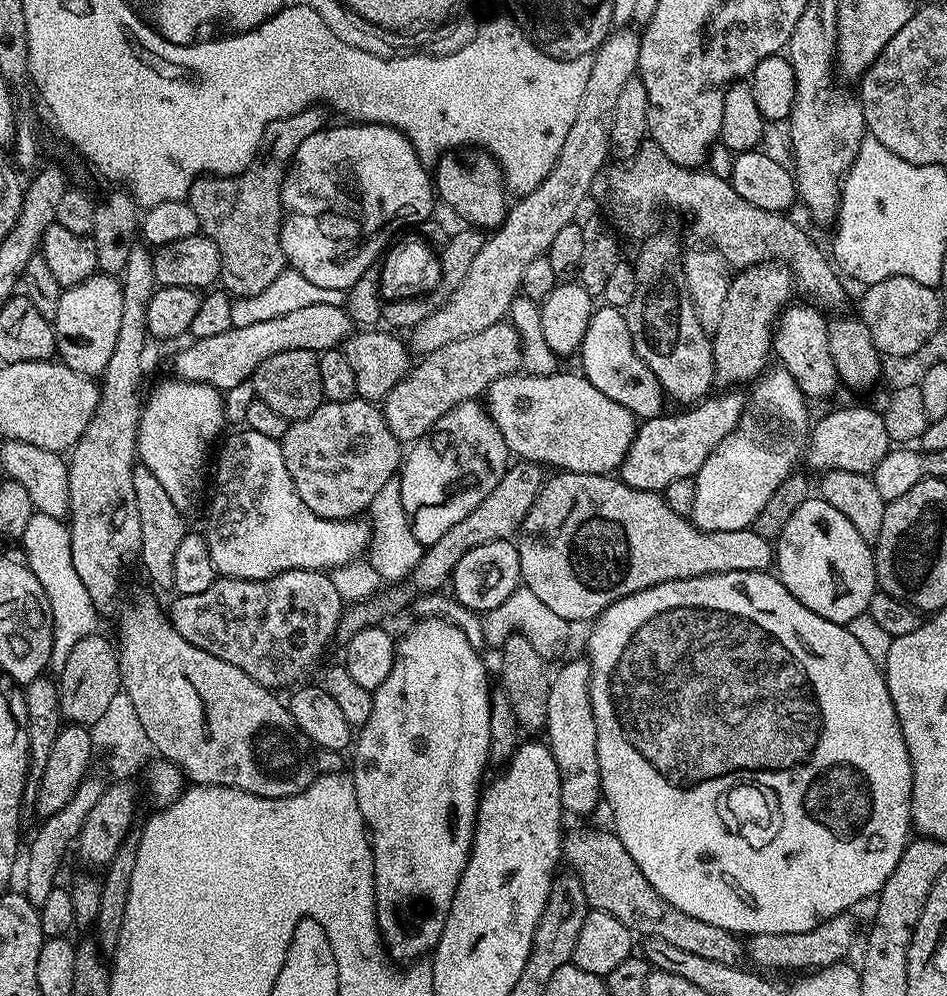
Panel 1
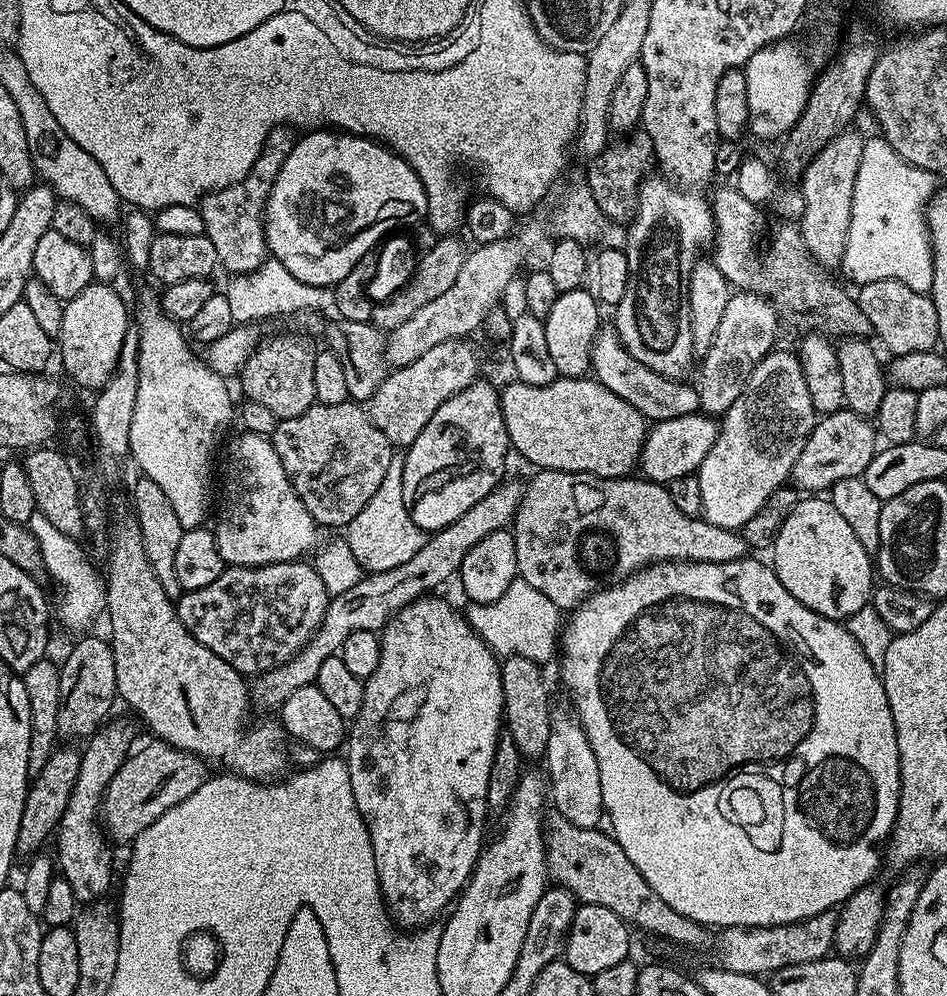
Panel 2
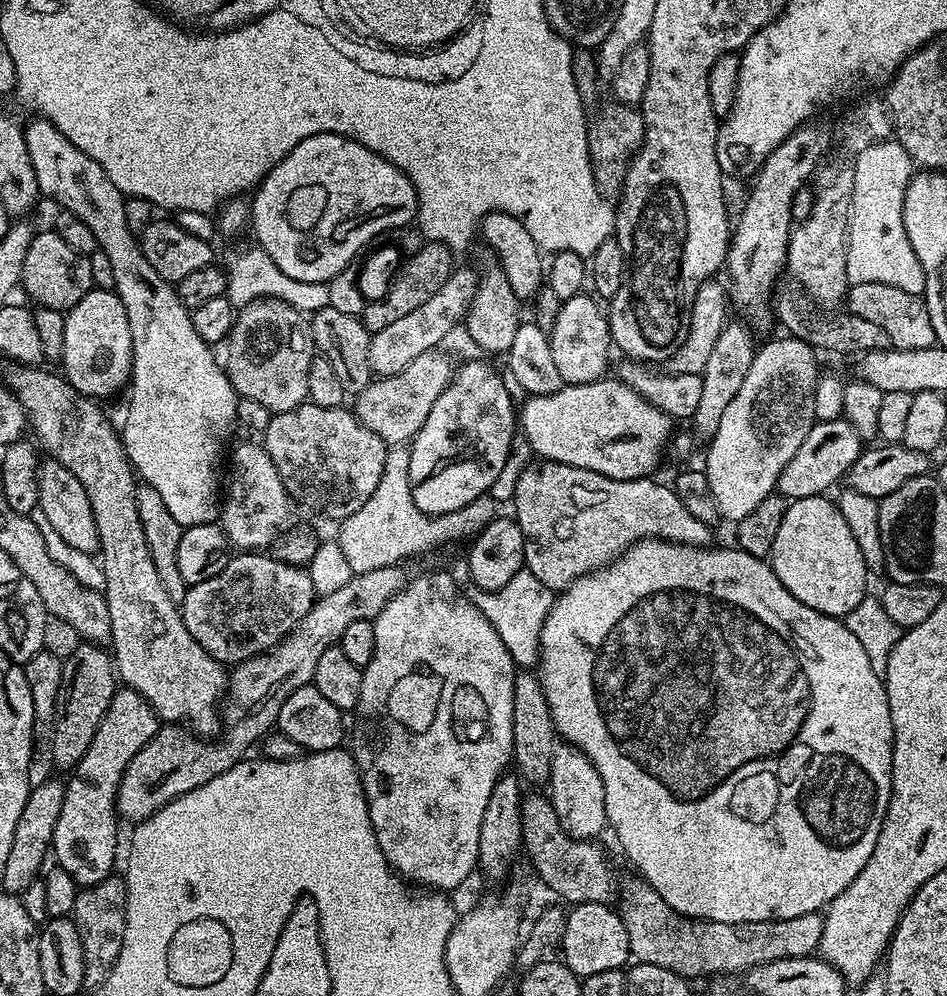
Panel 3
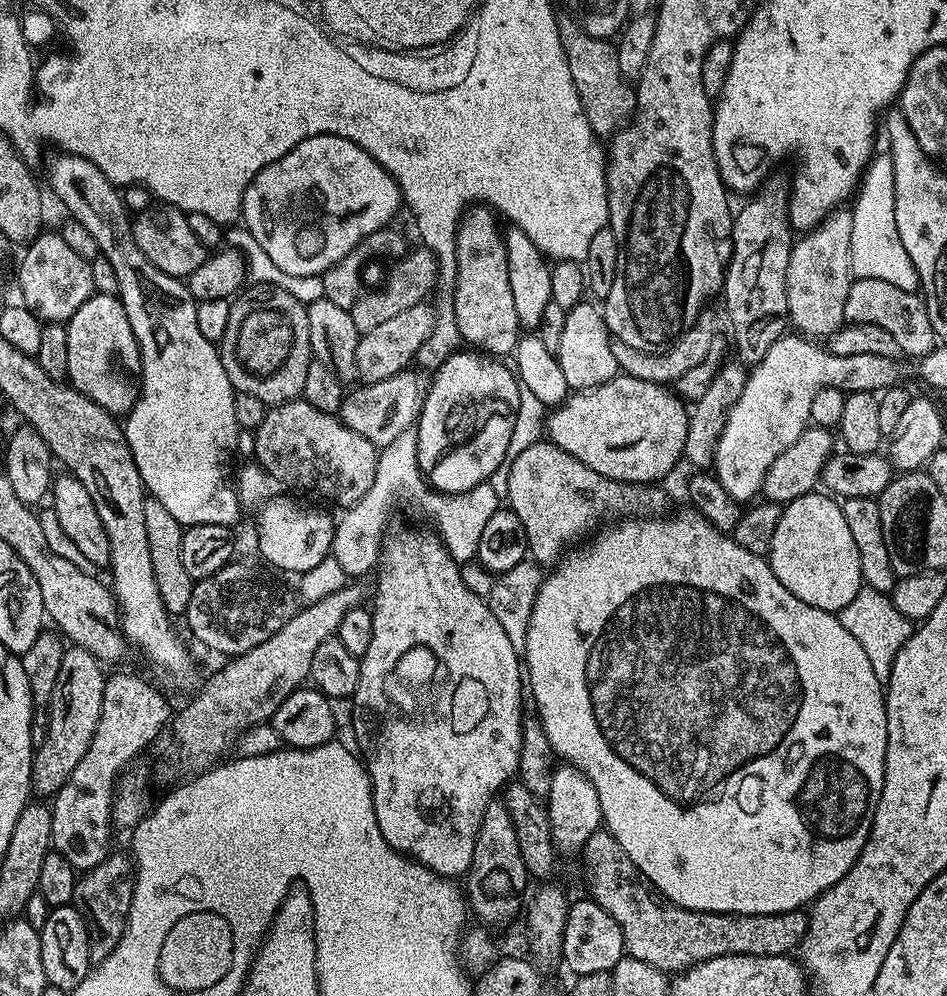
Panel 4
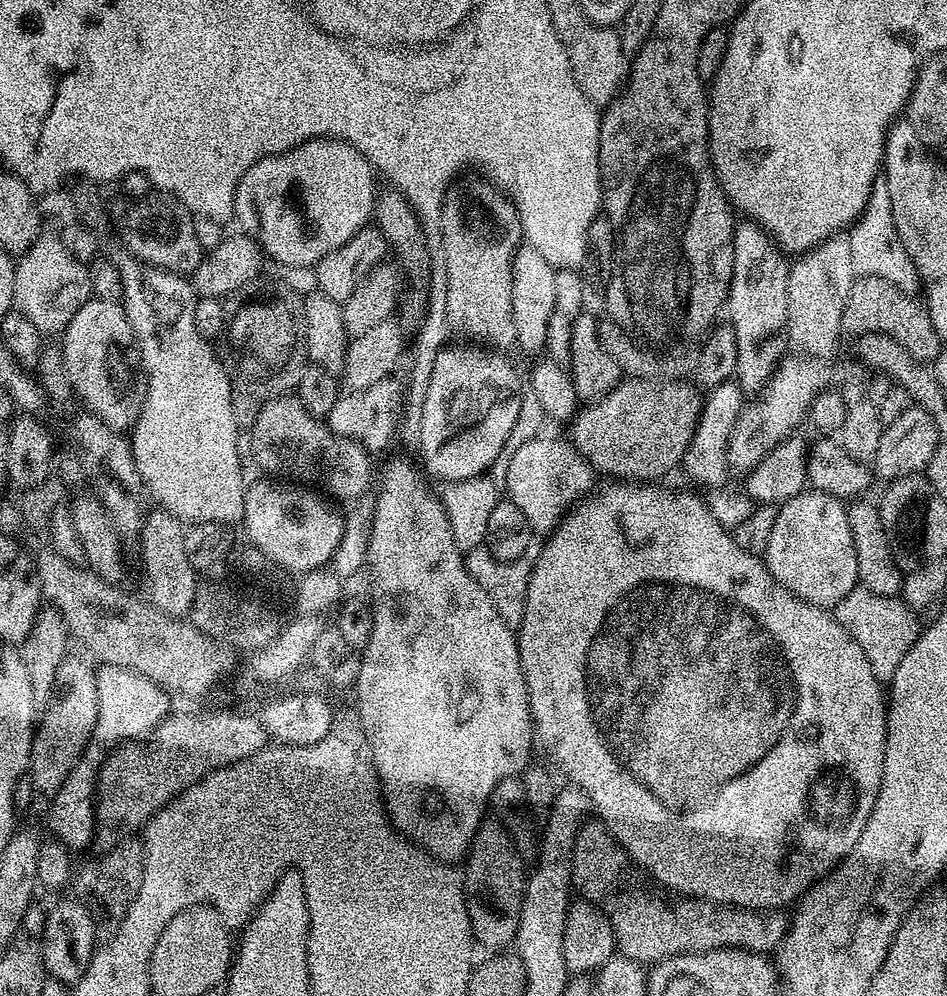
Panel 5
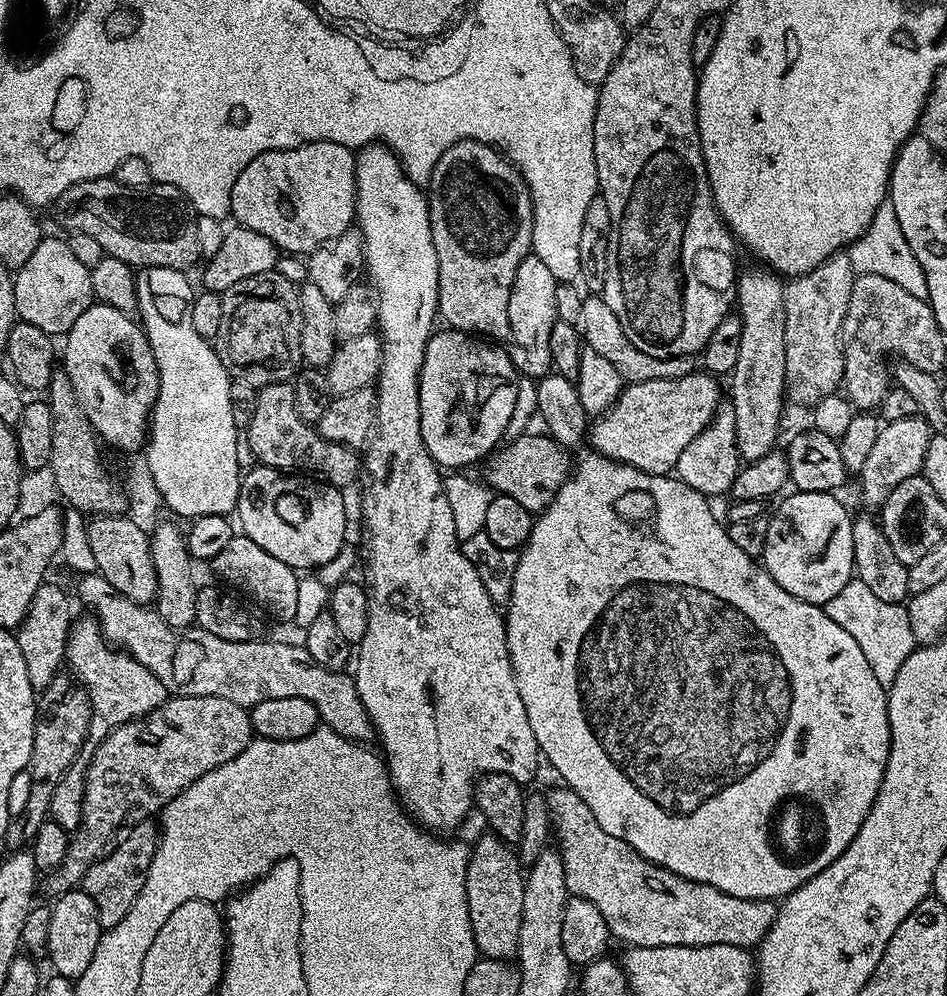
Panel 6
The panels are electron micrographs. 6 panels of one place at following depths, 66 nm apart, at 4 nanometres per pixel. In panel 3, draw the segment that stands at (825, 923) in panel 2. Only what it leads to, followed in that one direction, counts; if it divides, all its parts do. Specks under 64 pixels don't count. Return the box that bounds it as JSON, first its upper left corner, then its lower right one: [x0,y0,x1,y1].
[622,901,824,978]

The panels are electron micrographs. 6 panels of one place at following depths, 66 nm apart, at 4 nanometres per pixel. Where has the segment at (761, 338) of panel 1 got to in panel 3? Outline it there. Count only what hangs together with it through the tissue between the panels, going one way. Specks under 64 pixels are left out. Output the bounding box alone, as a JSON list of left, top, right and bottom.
[690,322,757,442]

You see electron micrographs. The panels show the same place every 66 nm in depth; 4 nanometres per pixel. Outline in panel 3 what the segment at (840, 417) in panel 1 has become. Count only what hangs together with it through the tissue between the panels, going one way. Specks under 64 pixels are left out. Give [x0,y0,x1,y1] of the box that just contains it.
[776,418,862,501]

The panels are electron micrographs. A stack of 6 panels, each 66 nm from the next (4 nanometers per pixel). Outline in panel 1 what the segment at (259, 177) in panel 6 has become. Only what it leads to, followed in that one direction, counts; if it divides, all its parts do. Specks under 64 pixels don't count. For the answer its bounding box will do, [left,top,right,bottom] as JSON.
[280,122,434,291]

